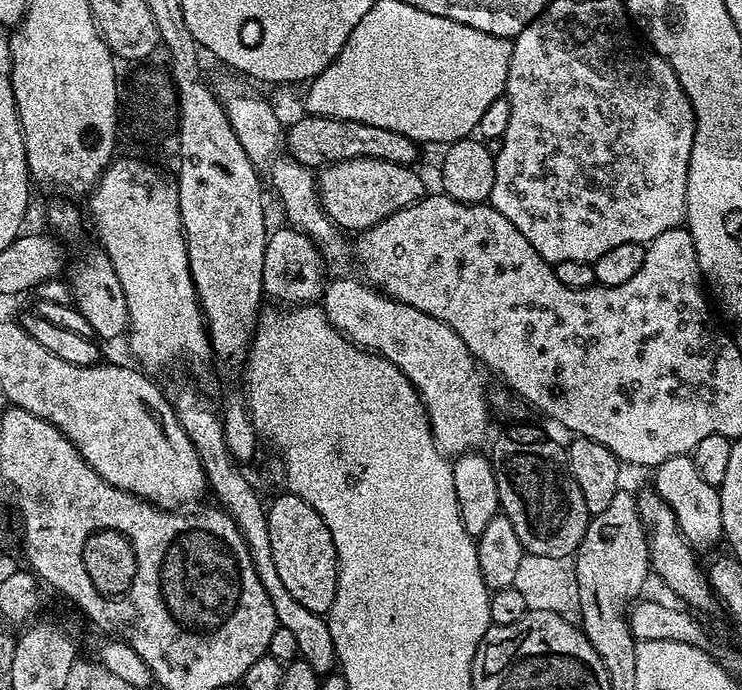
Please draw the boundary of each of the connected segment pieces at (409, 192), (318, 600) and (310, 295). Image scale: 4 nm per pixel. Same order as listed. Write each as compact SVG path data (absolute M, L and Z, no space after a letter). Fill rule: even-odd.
M354 158L329 164L318 172L320 206L345 233L359 234L423 198L426 188L416 170L415 167L386 162L382 158Z
M283 494L267 505L270 551L275 569L286 585L290 598L302 602L306 610L327 614L336 593L336 551L334 538L326 530L326 522L302 498Z
M283 226L269 231L266 242L266 258L262 258L262 282L264 295L284 306L299 306L305 302L316 302L323 297L326 275L326 261L320 255L317 244L297 228Z

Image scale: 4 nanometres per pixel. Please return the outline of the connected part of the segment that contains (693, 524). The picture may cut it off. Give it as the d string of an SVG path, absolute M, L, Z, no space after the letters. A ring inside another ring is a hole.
M691 455L666 458L654 469L656 484L654 490L666 502L674 514L684 539L692 545L693 549L708 548L711 544L721 543L724 540L722 530L722 502L720 489L710 486L710 482L698 475Z

